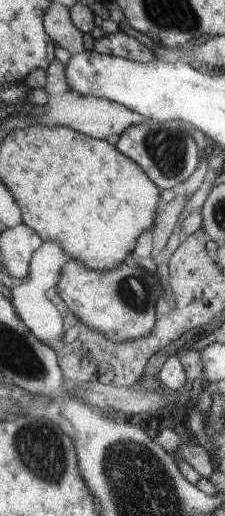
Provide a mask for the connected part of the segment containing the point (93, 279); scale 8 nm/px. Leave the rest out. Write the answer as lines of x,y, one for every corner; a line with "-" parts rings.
78,260
66,262
56,284
60,298
86,326
105,335
111,342
123,342
147,336
155,326
156,302
164,292
156,272
147,268
131,268
124,262
112,270
92,270

